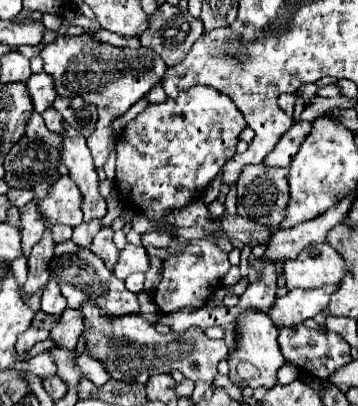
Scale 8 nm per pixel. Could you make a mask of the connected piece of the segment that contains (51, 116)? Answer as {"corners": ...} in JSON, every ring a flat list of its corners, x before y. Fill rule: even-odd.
{"corners":[[49,107,45,113,43,113,43,119,45,119,45,125,47,125,47,129,49,131,53,131,53,133,61,133,61,113,57,111,57,109,53,109,53,107]]}

